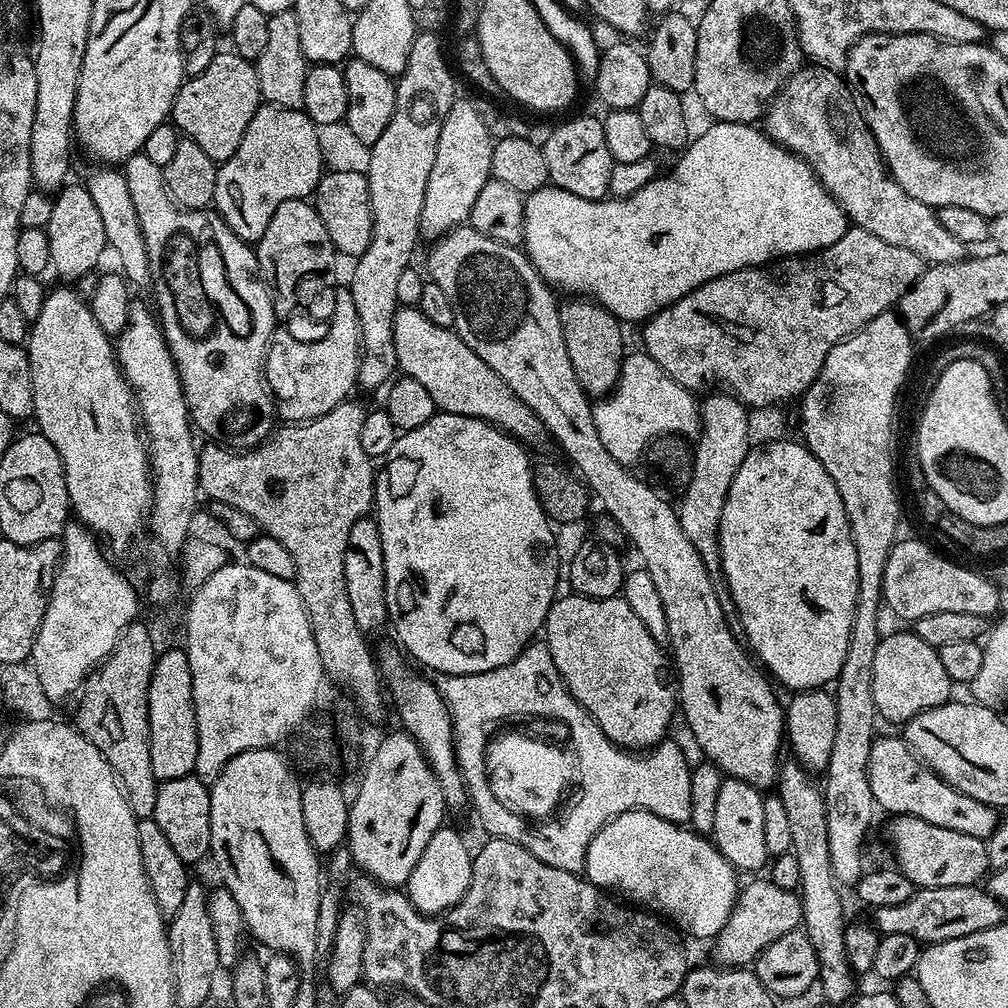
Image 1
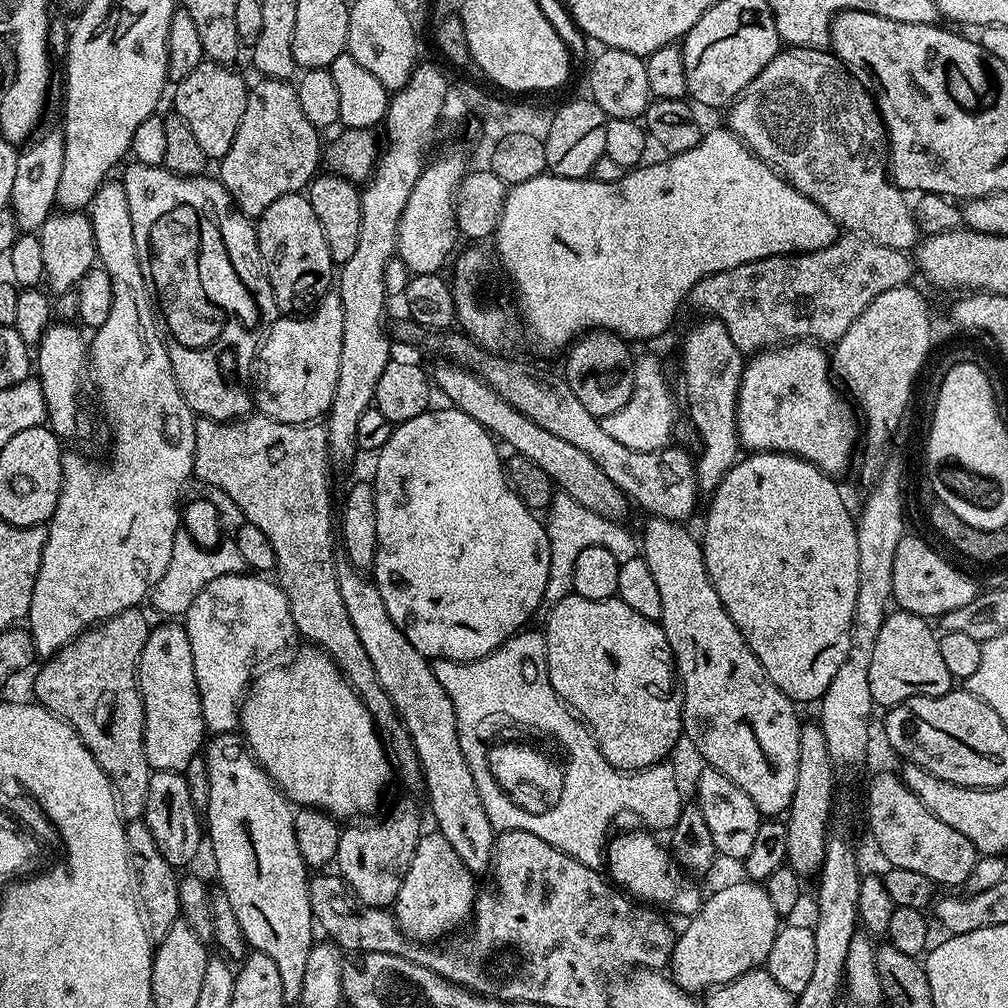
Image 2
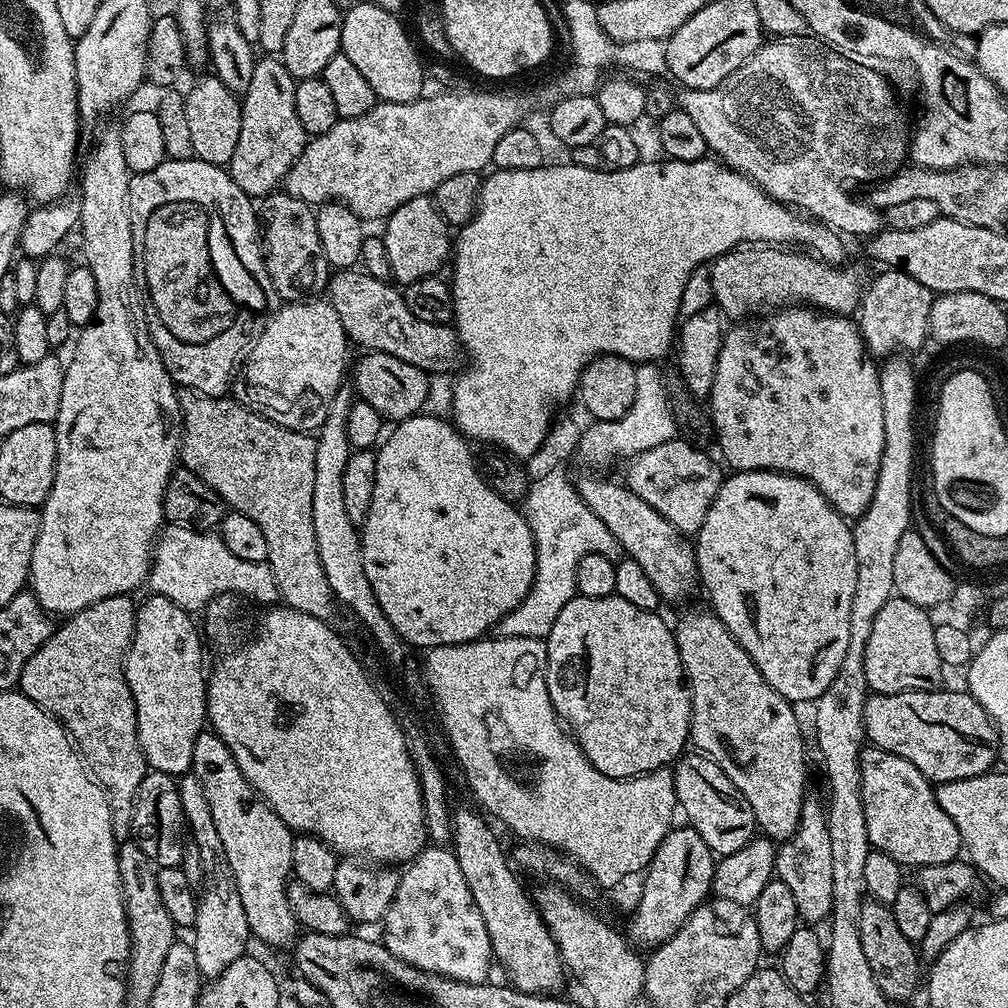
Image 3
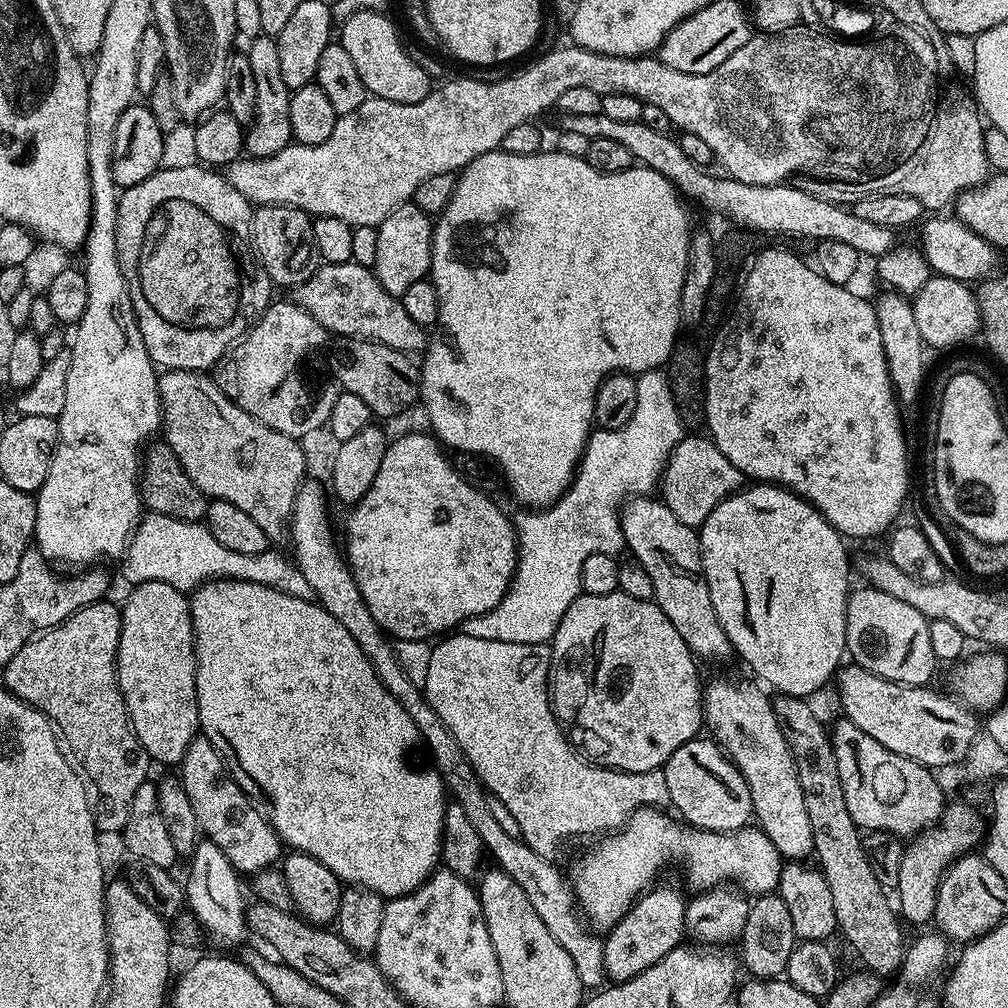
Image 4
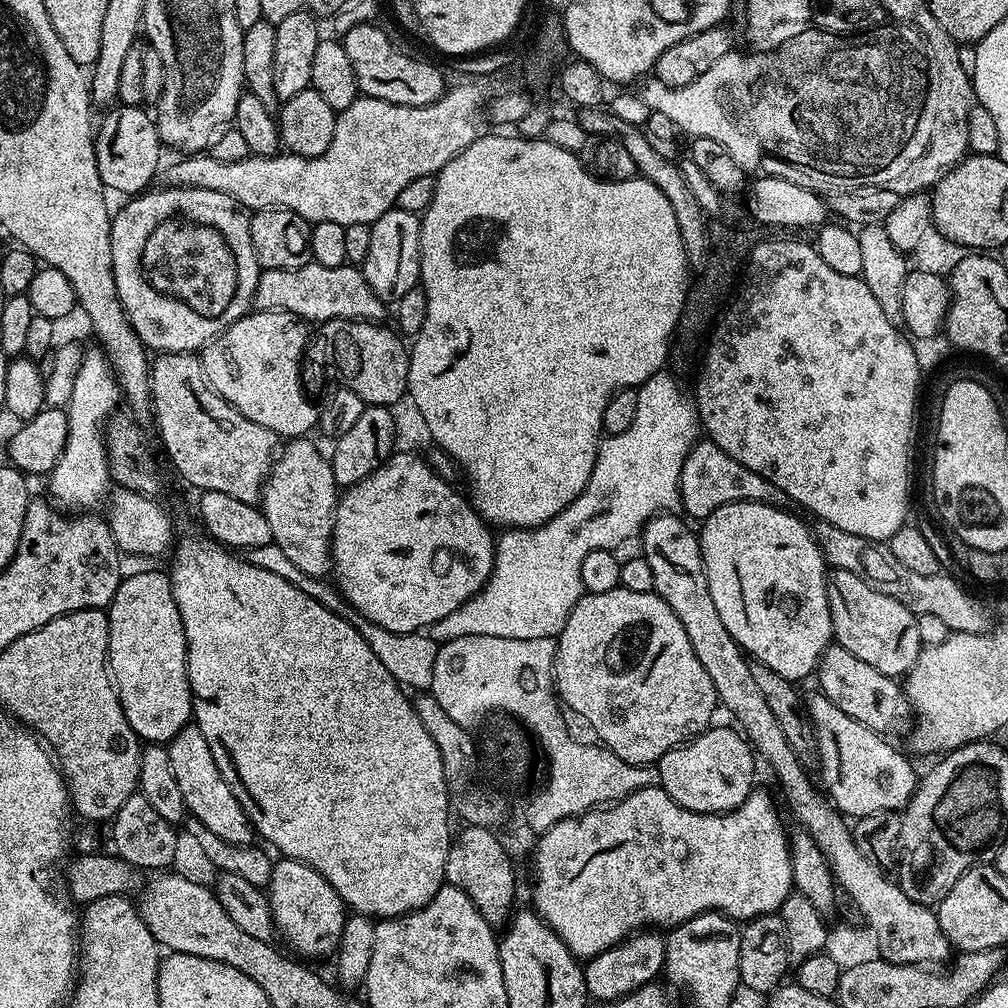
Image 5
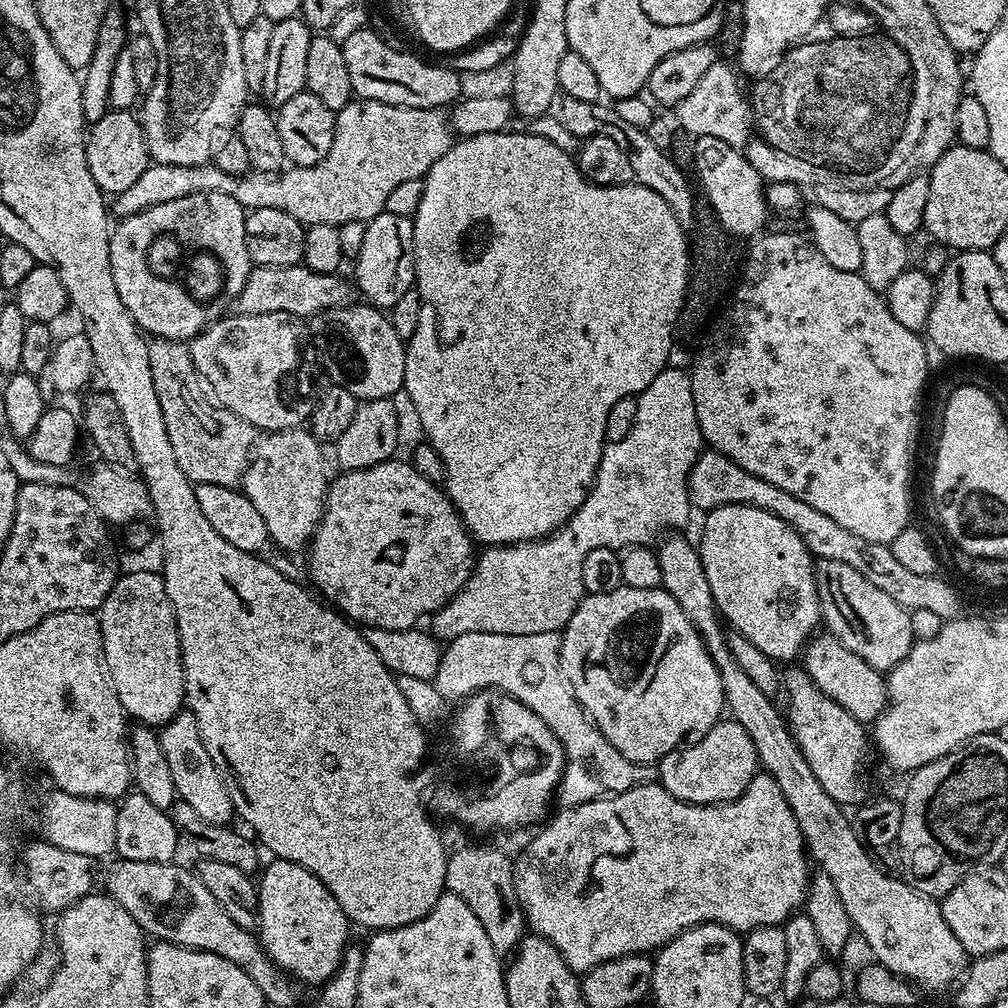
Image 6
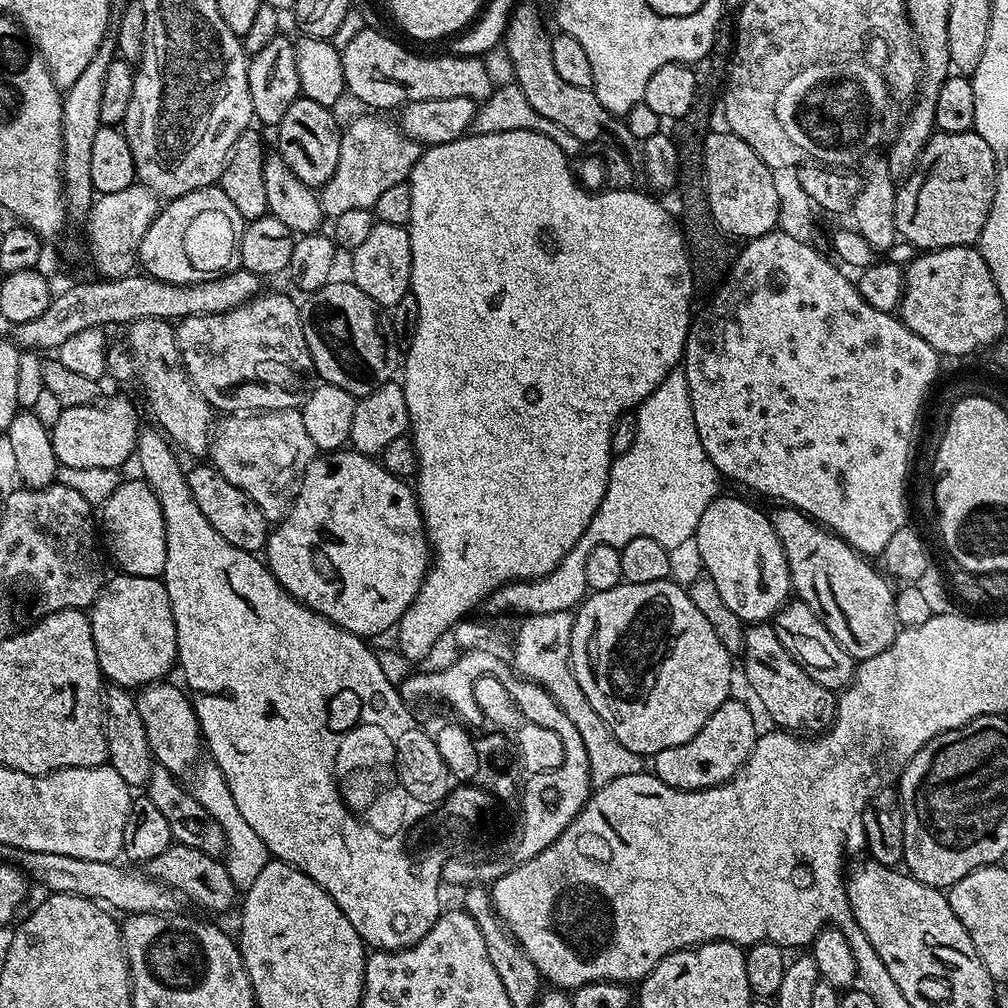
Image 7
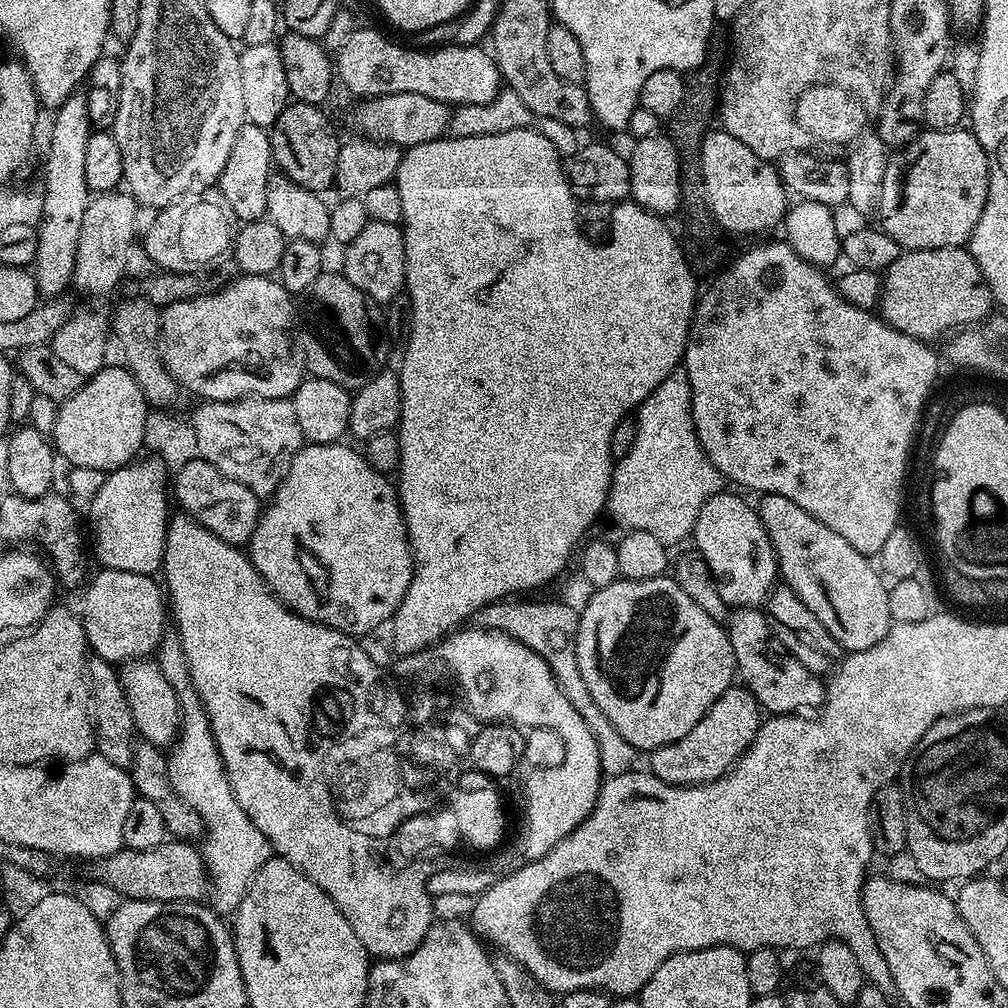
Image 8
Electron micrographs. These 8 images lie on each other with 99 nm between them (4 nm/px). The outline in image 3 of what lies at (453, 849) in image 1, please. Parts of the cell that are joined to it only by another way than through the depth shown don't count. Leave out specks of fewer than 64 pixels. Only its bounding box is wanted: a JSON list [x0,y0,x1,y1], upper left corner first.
[382,846,494,984]

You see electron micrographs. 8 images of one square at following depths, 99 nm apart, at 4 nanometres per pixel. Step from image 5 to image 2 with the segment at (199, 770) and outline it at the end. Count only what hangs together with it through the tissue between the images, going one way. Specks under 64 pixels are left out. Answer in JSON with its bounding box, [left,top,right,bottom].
[202,732,314,1006]

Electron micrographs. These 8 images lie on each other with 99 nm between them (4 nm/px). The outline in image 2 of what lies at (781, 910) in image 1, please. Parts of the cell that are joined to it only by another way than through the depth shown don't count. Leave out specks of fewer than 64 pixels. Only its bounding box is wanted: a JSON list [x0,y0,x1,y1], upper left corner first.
[670,878,782,994]

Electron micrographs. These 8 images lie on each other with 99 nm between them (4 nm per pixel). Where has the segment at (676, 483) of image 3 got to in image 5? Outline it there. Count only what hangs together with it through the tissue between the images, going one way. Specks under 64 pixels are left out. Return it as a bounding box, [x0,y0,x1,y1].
[680,439,785,518]

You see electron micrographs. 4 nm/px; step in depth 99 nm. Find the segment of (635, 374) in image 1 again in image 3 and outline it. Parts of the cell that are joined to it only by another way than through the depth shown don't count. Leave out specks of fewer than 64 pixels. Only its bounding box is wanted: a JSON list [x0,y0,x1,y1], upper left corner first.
[578,362,677,470]

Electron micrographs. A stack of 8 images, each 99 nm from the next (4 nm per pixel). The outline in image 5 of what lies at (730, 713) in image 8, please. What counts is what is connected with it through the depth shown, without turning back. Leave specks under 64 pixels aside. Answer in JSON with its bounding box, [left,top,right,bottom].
[658,727,756,812]

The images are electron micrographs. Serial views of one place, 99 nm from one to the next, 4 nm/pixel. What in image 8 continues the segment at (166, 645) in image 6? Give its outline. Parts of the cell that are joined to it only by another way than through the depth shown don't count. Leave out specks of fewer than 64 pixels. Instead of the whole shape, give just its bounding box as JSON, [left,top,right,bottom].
[82,567,164,662]

